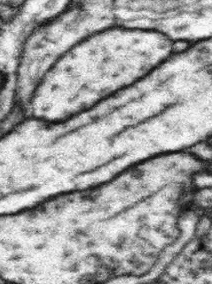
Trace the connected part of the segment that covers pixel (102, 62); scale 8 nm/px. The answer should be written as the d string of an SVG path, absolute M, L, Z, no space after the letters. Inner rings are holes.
M108 29L106 33L98 33L98 37L90 37L90 41L69 51L60 56L32 92L28 115L34 113L32 117L36 119L56 123L90 109L94 103L106 99L122 87L132 85L158 63L166 61L172 55L172 41L150 31Z

